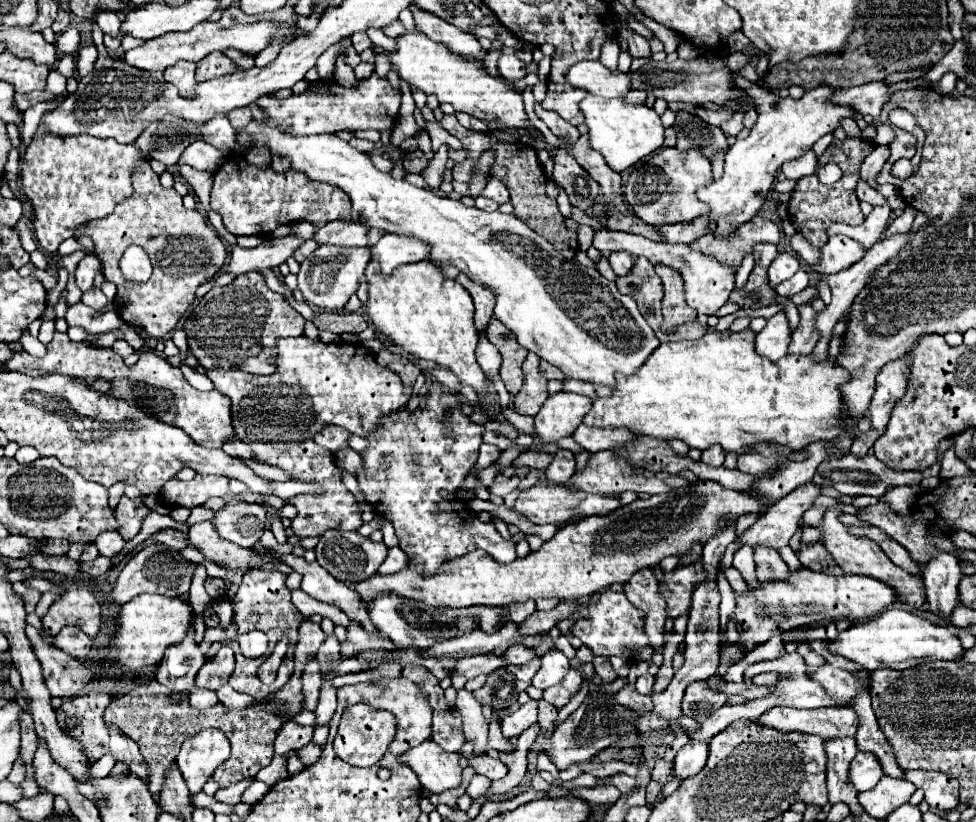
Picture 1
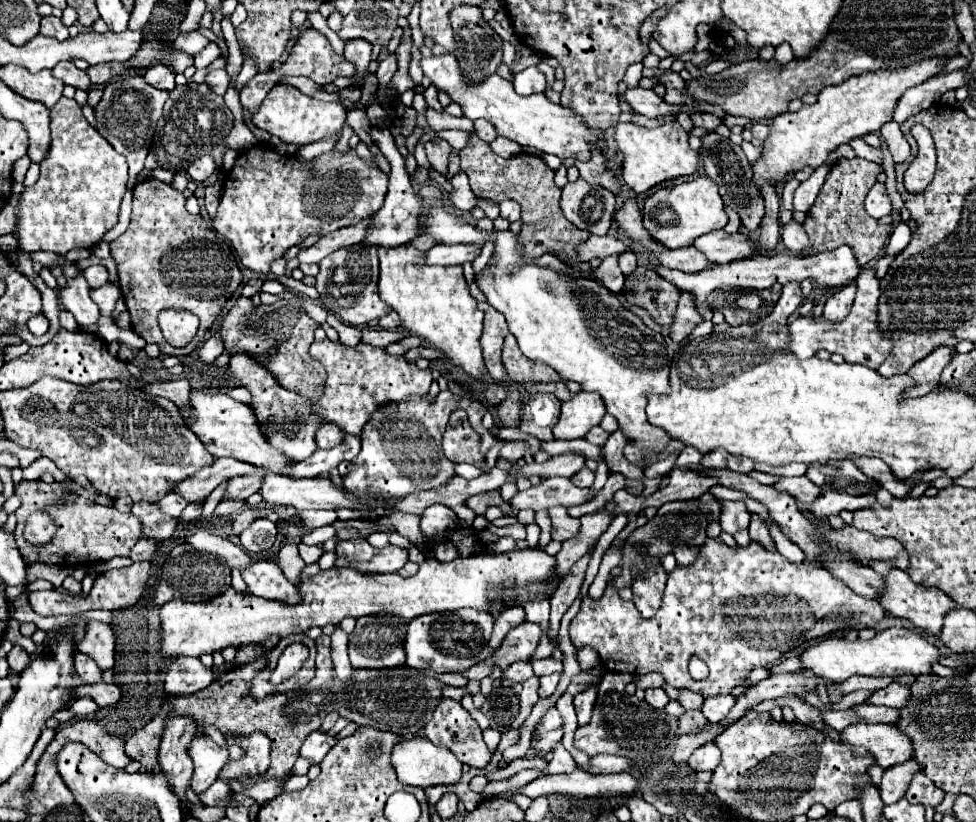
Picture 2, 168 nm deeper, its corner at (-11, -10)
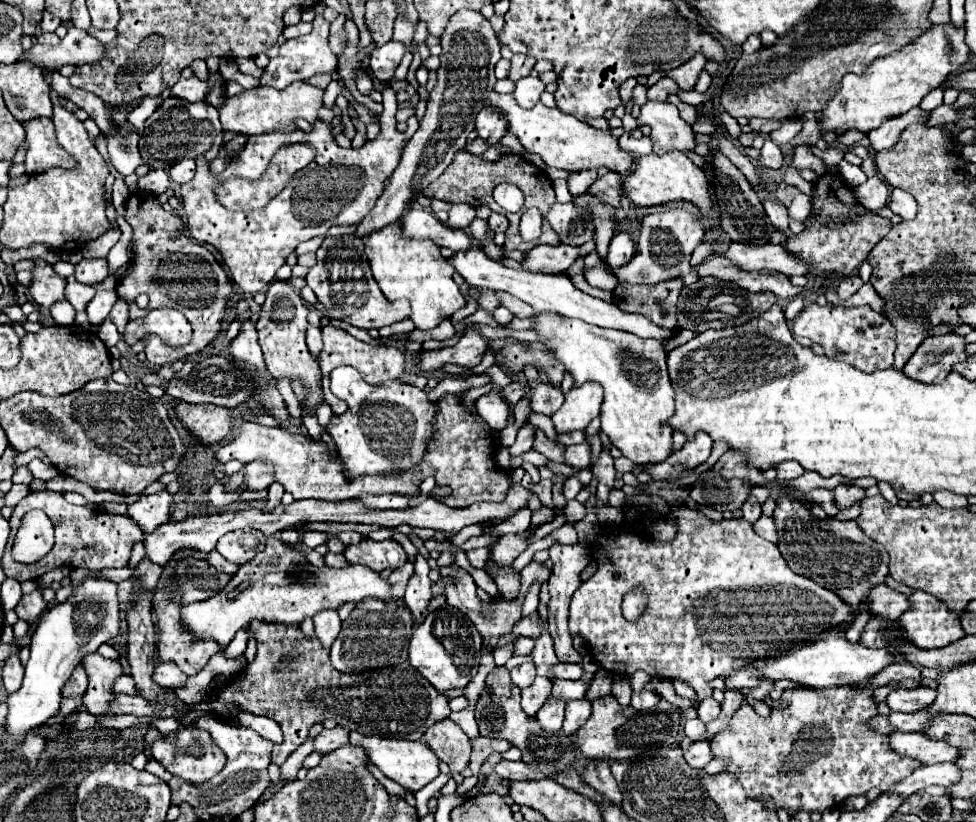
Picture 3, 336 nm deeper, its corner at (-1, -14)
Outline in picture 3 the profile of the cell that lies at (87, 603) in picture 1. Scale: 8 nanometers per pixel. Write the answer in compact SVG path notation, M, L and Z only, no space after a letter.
M91 652L89 656L85 656L85 660L81 660L81 666L87 670L89 676L89 688L83 698L87 712L95 716L105 716L109 700L113 698L111 684L117 676L123 674L121 664L117 660L103 658L99 652Z

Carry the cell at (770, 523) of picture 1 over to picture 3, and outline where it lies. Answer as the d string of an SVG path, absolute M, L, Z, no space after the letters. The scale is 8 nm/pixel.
M837 486L833 490L833 496L835 496L837 508L839 510L847 510L853 504L857 504L859 500L865 498L865 490L863 488L857 488L857 486Z

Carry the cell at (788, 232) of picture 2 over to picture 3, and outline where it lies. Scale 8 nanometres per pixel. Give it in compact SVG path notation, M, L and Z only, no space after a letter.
M763 200L765 212L771 220L771 224L779 230L779 232L787 232L789 230L789 216L787 216L787 208L781 206L777 200Z

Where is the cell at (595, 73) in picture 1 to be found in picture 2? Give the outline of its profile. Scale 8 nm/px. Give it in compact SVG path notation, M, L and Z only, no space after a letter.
M631 88L625 94L625 100L629 106L647 116L647 118L661 118L661 116L677 116L679 110L673 104L667 104L661 96L657 96L653 90L643 90L643 88Z

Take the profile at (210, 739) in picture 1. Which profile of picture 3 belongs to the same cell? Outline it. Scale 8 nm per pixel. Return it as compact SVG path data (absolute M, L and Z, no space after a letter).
M185 728L179 732L179 738L175 742L157 740L151 744L151 754L157 762L161 762L173 776L179 776L191 784L201 784L209 778L213 778L221 768L225 766L225 754L213 744L209 732L199 728Z

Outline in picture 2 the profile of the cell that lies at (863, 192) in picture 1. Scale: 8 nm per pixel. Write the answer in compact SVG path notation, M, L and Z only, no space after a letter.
M875 182L875 186L869 190L869 194L867 194L867 200L865 200L865 208L867 208L867 212L873 216L873 218L883 218L883 216L887 216L887 214L891 214L891 200L889 200L889 196L887 196L887 188L885 188L885 184L879 184L879 182Z

